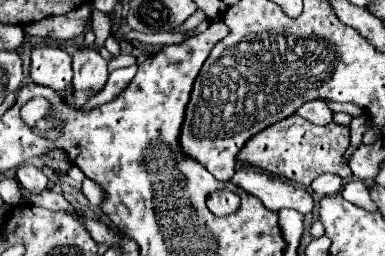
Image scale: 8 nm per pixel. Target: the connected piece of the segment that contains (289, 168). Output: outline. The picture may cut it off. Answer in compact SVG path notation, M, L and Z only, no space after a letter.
M293 114L269 128L265 132L255 134L251 140L247 140L245 148L237 154L237 160L241 164L249 164L255 168L261 168L269 174L283 176L291 182L297 182L301 186L309 186L319 174L331 172L341 178L349 178L351 170L343 162L343 152L349 146L349 128L337 126L335 122L327 126L315 126L307 122L305 118Z

